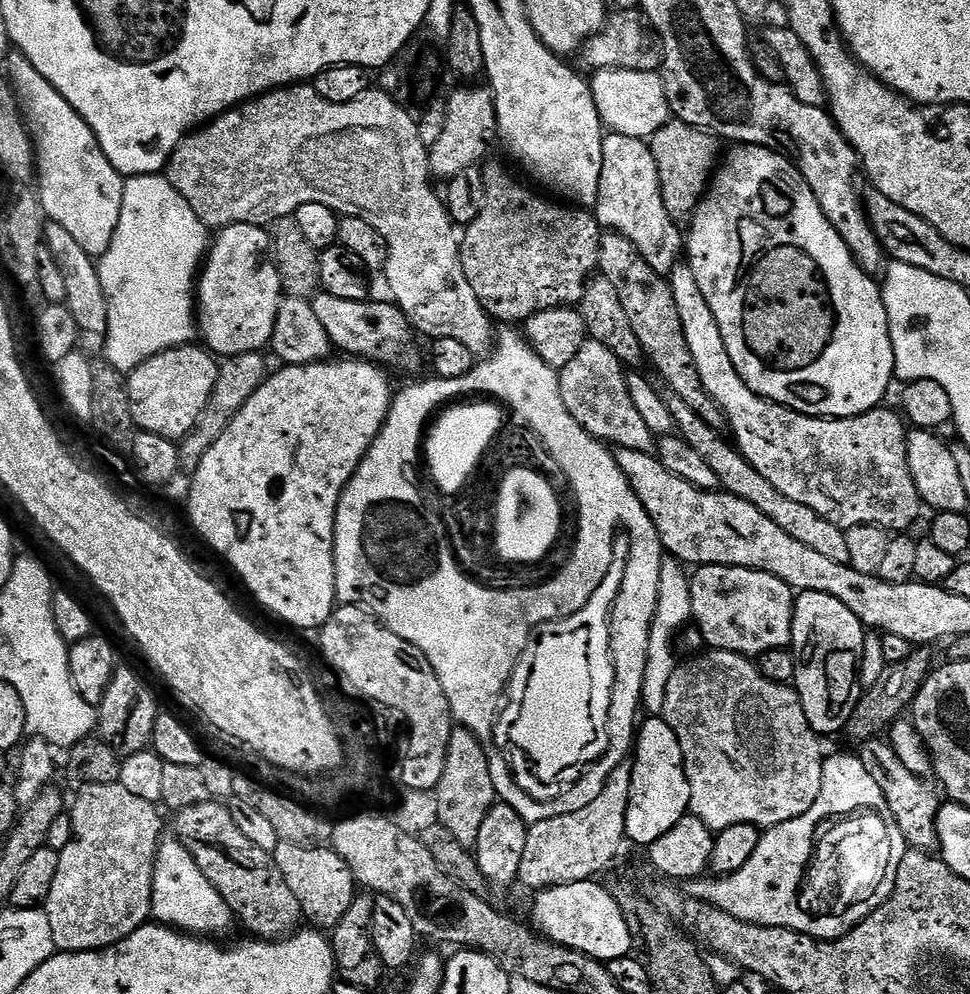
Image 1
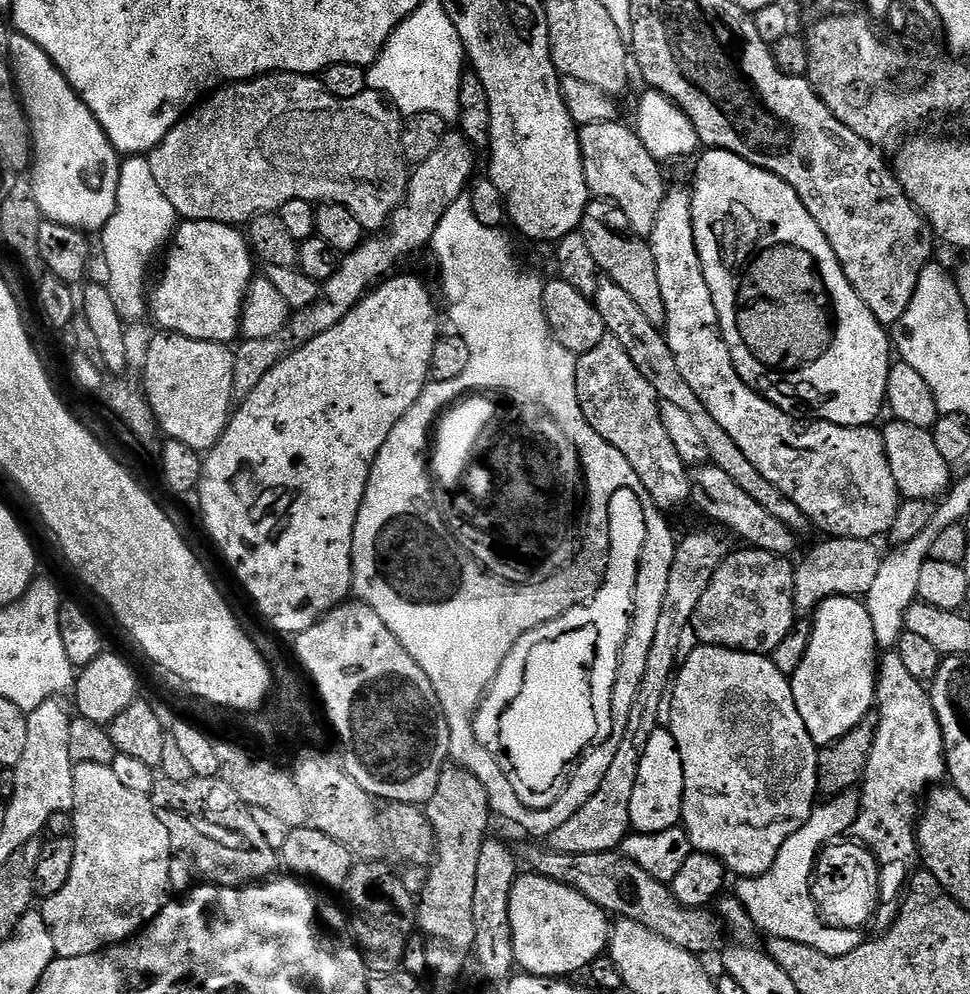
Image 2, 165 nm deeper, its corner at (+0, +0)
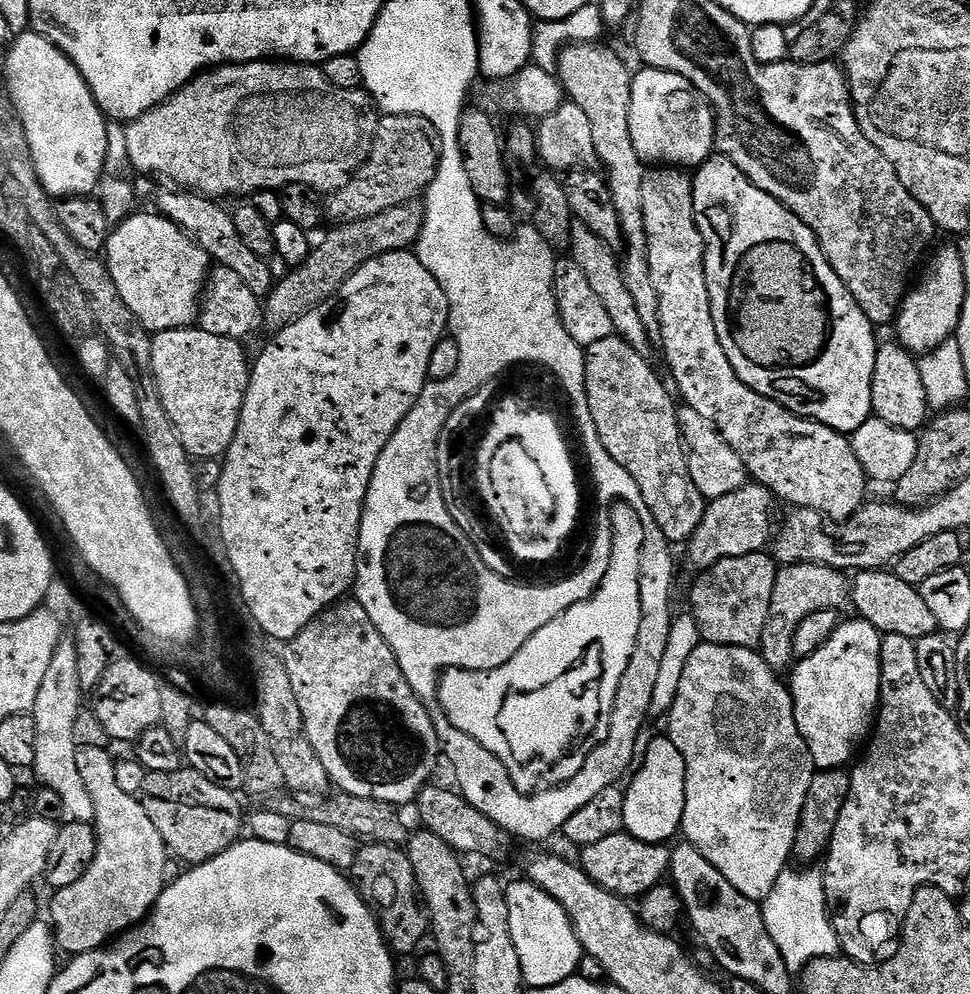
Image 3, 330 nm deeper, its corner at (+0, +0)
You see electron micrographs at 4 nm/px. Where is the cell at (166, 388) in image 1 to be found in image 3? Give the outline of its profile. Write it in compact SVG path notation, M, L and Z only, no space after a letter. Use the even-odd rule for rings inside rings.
M198 326L171 328L152 337L152 369L162 406L166 406L166 414L170 414L182 446L197 461L220 460L234 442L250 375L250 356L248 360L244 346L241 341L218 338L218 334L210 334Z

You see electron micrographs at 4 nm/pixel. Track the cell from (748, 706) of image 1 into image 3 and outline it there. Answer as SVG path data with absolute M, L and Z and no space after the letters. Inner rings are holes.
M697 643L697 648L688 656L684 669L680 672L680 681L676 684L676 697L672 700L672 709L668 712L668 729L666 735L678 746L678 754L682 754L682 762L686 762L686 806L682 814L682 836L687 843L694 845L700 853L742 894L751 900L762 902L774 890L774 882L789 867L788 860L793 859L792 847L798 834L798 822L802 814L802 806L806 802L806 794L810 790L810 782L818 769L812 761L810 750L806 746L806 738L798 730L798 722L794 714L794 702L787 683L780 681L781 677L773 672L759 651L750 648L735 648L730 645L712 645Z

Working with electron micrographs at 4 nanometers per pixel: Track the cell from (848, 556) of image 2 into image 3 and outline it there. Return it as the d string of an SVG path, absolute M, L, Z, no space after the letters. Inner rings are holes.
M785 564L779 569L774 592L770 599L769 617L766 618L765 630L758 651L773 672L780 674L791 669L794 664L794 630L798 630L798 622L814 614L814 610L827 608L839 609L840 603L850 596L850 580L841 569L827 568L821 564Z

